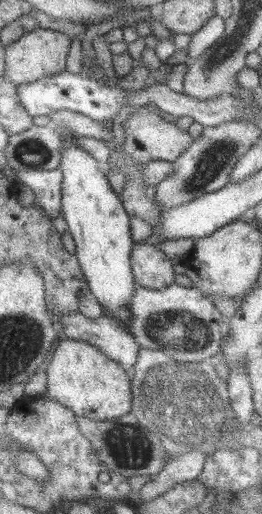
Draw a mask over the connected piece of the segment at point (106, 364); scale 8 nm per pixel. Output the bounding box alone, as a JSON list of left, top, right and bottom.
[47,338,132,420]

